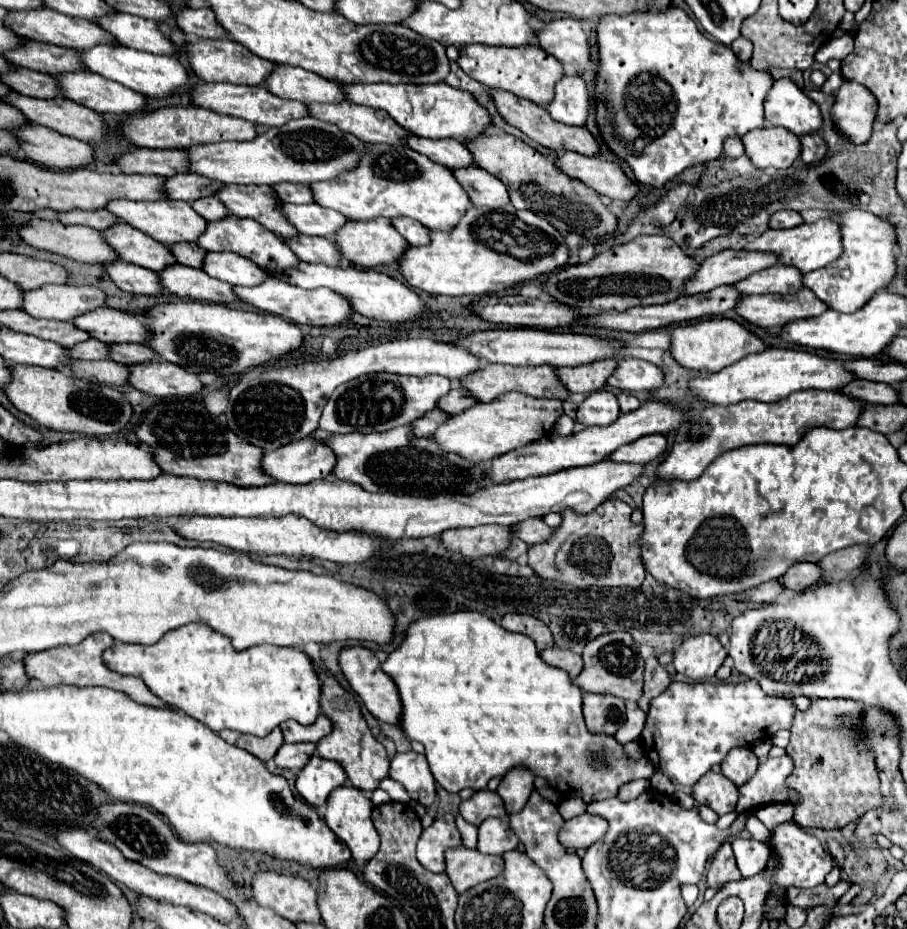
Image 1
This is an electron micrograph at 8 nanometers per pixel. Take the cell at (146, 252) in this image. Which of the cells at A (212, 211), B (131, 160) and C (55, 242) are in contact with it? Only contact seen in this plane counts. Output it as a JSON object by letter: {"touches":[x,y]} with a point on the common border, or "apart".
{"A":"apart","B":"apart","C":{"touches":[110,245]}}

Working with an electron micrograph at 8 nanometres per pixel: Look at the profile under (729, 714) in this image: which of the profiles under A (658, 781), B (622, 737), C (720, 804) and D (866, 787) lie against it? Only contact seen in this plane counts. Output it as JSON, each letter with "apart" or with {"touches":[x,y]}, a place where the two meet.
{"A":{"touches":[668,777]},"B":{"touches":[643,725]},"C":{"touches":[699,778]},"D":{"touches":[792,720]}}

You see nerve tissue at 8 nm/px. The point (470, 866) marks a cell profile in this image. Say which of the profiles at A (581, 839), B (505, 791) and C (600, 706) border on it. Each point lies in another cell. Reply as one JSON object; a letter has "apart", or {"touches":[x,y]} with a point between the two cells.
{"A":"apart","B":"apart","C":"apart"}

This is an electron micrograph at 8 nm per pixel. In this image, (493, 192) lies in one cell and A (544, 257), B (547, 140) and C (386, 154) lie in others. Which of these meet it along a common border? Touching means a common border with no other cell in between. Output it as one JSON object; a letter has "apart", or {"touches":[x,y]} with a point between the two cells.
{"A":{"touches":[491,207]},"B":"apart","C":{"touches":[463,187]}}

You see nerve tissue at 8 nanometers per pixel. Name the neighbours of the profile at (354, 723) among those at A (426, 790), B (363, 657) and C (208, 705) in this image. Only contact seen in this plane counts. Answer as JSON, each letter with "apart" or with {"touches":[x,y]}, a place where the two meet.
{"A":{"touches":[389,766]},"B":{"touches":[355,696]},"C":{"touches":[319,684]}}

